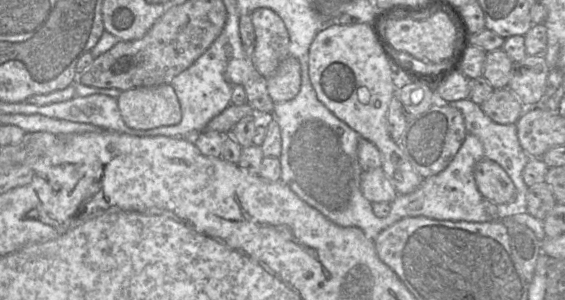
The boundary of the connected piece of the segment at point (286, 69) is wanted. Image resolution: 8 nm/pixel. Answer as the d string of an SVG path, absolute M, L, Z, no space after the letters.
M288 56L267 78L267 91L273 103L292 100L297 96L301 86L301 67L299 61Z

